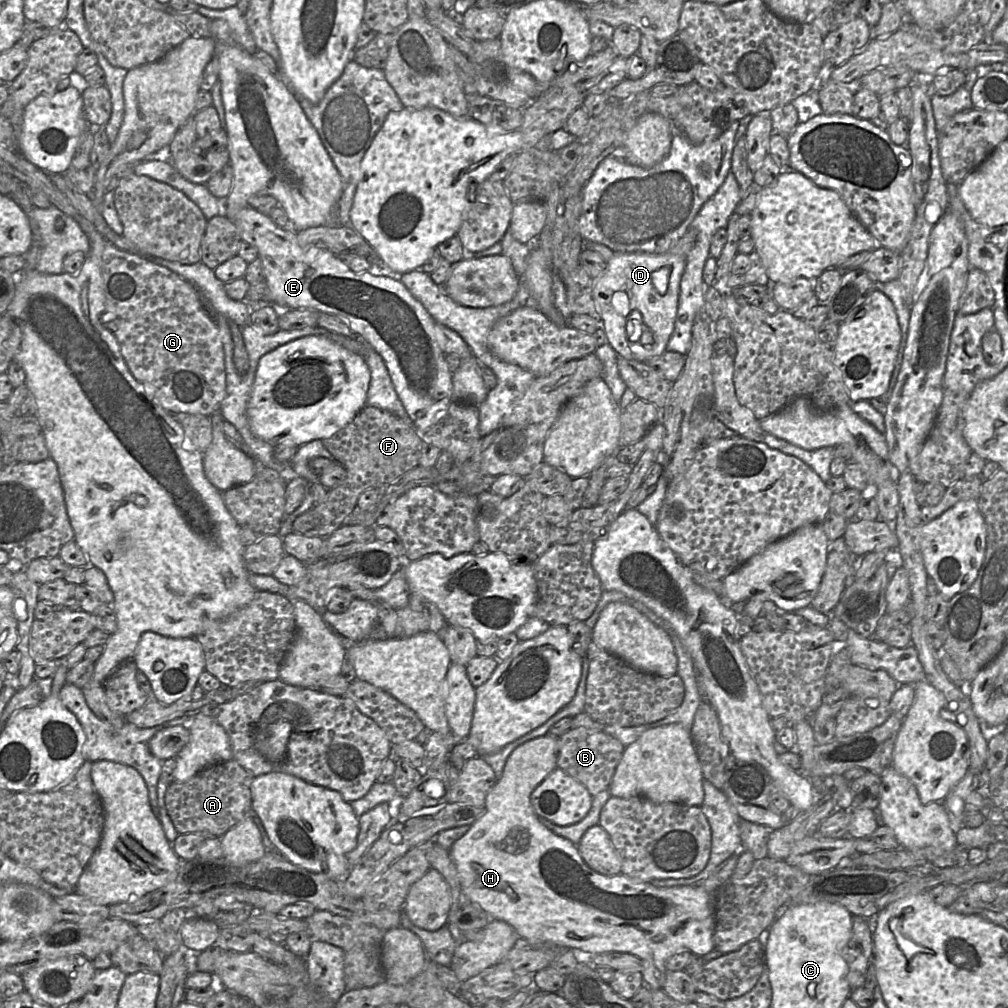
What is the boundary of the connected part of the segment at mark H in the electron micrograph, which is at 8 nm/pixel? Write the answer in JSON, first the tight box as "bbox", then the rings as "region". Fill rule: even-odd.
{"bbox":[448,733,715,990],"region":[[[548,733],[512,751],[501,777],[486,796],[483,814],[448,850],[457,869],[463,899],[479,905],[491,919],[508,923],[520,938],[531,943],[554,943],[583,957],[608,952],[635,955],[642,961],[644,984],[651,990],[662,989],[668,971],[666,962],[672,955],[689,950],[704,956],[715,949],[714,895],[698,885],[657,888],[622,873],[614,876],[597,873],[585,863],[575,844],[545,827],[531,805],[530,796],[557,768],[557,739]]]}

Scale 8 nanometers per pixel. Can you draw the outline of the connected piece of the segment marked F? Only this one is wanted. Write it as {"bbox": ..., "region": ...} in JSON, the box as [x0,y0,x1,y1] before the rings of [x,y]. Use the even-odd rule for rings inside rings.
{"bbox":[293,405,422,537],"region":[[[366,405],[353,420],[333,436],[323,440],[326,450],[346,470],[345,480],[328,489],[325,500],[298,516],[293,533],[306,537],[327,537],[345,524],[345,518],[357,506],[362,492],[391,484],[404,473],[418,466],[422,435],[412,425],[405,424],[394,414]]]}

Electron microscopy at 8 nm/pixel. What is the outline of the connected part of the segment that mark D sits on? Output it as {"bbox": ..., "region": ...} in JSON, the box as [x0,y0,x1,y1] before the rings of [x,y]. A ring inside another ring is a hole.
{"bbox":[592,227,697,362],"region":[[[688,227],[686,233],[666,253],[619,252],[606,262],[604,272],[593,279],[592,297],[601,313],[600,326],[604,329],[607,343],[618,356],[646,362],[660,356],[666,350],[674,331],[679,304],[680,282],[685,269],[686,257],[694,247],[697,231]],[[628,322],[643,323],[652,333],[653,343],[643,345],[628,339]]]}

